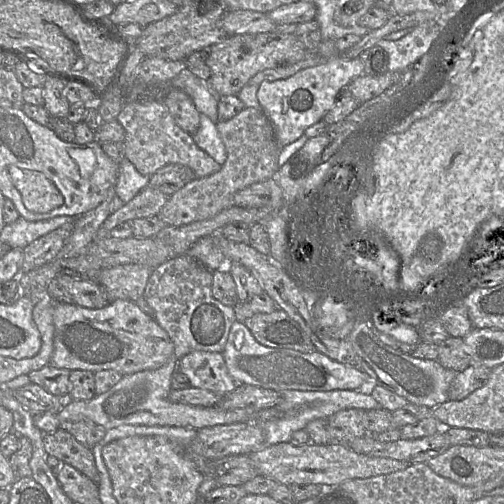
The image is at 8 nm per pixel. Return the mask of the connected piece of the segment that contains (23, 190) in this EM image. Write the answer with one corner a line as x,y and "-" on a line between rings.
10,166
9,175
29,211
47,213
63,204
62,194
42,172

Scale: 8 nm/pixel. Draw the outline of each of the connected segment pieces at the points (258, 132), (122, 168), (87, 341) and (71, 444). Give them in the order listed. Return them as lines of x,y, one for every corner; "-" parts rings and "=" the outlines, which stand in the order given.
245,107
233,118
216,123
227,152
227,160
221,169
209,176
197,177
169,197
157,215
165,226
182,226
209,219
220,211
233,206
233,195
239,190
273,177
280,168
278,159
282,148
275,130
262,111
=
125,157
119,164
116,195
110,205
110,214
120,209
132,200
143,188
148,186
150,177
141,175
=
113,299
107,306
89,309
74,304
54,302
53,353
49,365
55,368
72,370
115,370
122,375
143,370
157,369
173,356
174,344
169,335
160,327
153,316
144,313
135,303
123,299
=
59,428
55,432
44,434
43,442
48,455
73,466
98,485
100,475
91,449
77,441
66,429

